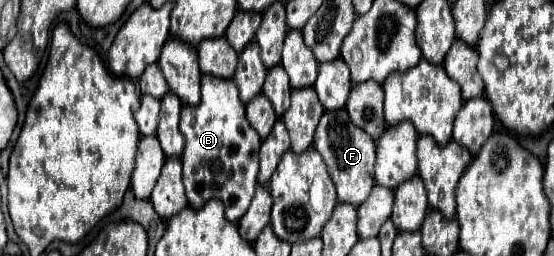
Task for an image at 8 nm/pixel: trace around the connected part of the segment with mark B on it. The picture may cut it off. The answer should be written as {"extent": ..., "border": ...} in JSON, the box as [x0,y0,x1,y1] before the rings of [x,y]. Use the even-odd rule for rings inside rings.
{"extent":[179,75,261,223],"border":[[[203,75],[201,79],[201,103],[185,105],[179,129],[185,137],[185,149],[181,155],[183,163],[183,183],[191,207],[203,207],[209,199],[219,199],[225,205],[225,217],[237,223],[245,213],[255,195],[257,187],[257,153],[261,147],[259,135],[245,119],[245,105],[239,99],[239,91],[233,79],[217,79],[213,75]]]}

